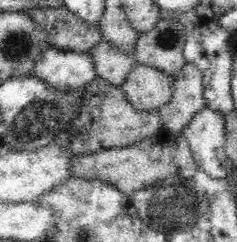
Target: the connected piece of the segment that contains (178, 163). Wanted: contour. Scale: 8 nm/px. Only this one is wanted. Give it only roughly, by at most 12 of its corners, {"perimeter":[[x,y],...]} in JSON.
{"perimeter":[[166,130],[78,155],[72,176],[129,196],[166,177],[192,179],[185,136]]}

